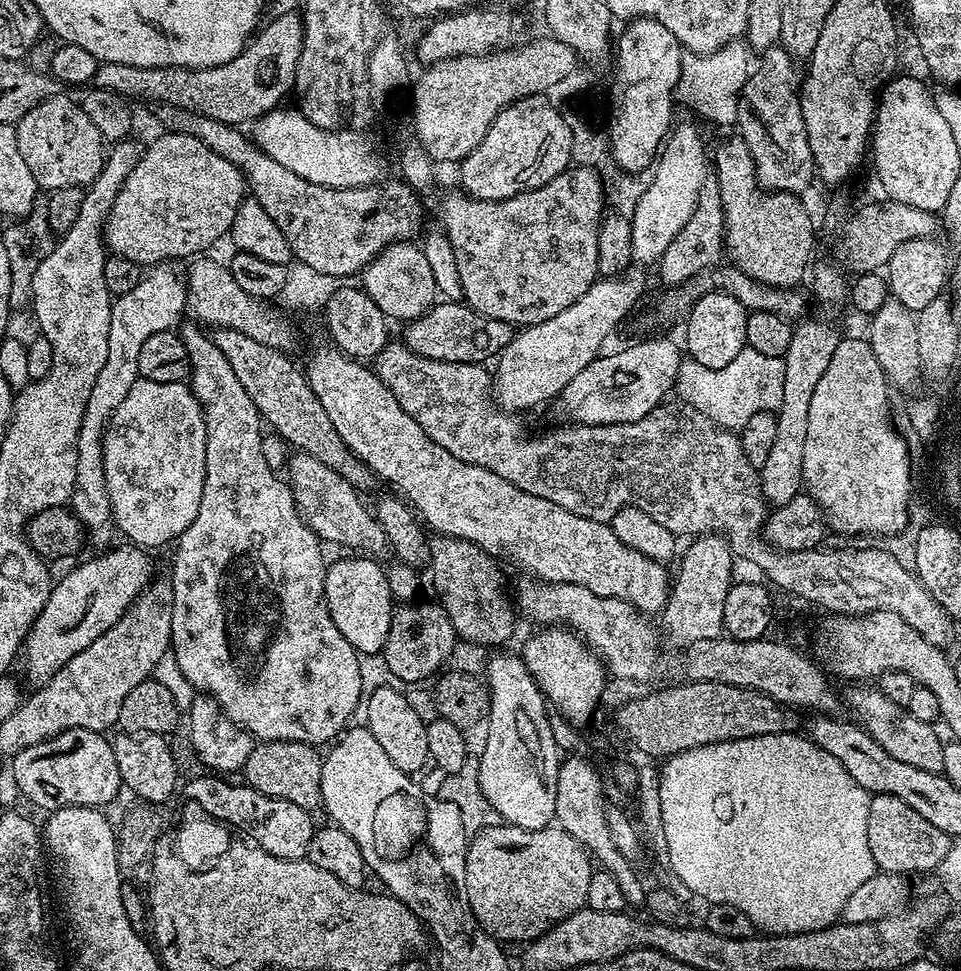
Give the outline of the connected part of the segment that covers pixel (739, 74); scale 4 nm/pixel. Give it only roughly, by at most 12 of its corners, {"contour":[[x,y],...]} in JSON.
{"contour":[[732,41],[685,53],[675,99],[710,122],[735,125],[750,71]]}

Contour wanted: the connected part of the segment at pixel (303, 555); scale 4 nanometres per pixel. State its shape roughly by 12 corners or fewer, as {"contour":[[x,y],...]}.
{"contour":[[181,323],[202,506],[170,652],[257,741],[324,746],[362,693],[320,537],[258,406]]}

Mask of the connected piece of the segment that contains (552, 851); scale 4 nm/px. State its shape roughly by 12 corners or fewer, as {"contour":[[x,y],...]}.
{"contour":[[496,822],[462,863],[477,922],[537,940],[588,903],[588,852],[559,826]]}

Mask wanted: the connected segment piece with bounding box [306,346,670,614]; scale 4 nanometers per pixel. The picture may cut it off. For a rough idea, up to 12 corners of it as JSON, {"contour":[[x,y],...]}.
{"contour":[[367,363],[306,364],[338,438],[433,533],[663,613],[670,572],[454,458]]}

